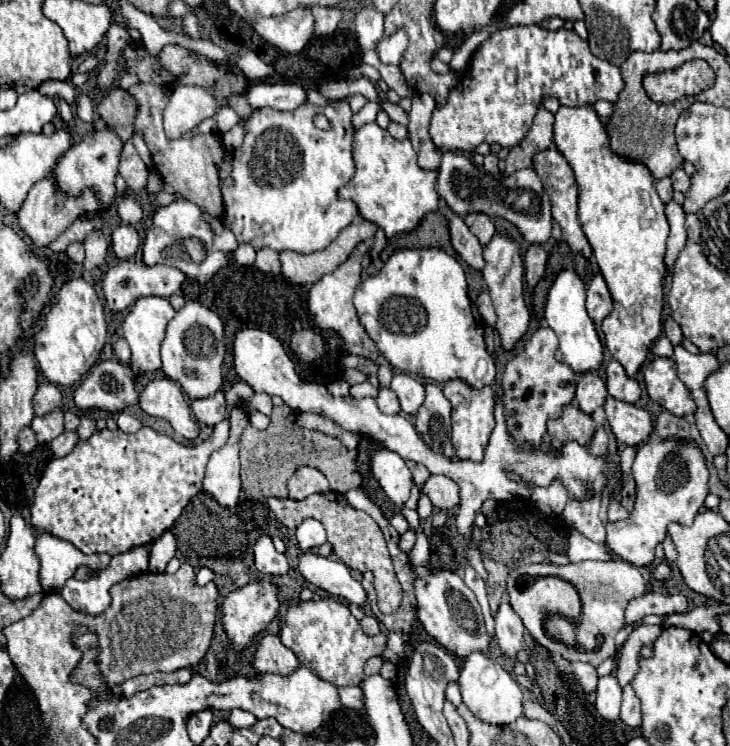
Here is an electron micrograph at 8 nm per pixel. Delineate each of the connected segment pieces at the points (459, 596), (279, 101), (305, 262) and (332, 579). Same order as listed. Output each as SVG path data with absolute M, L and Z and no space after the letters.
M414 567L416 575L416 599L418 599L418 619L424 631L446 651L452 651L456 657L466 661L466 657L474 651L492 653L494 639L488 635L482 619L480 605L474 593L464 585L462 577L454 571L436 571L432 573L428 567Z
M258 83L246 97L254 109L272 107L278 111L294 111L306 103L306 91L294 83Z
M360 221L342 229L340 235L322 251L310 255L300 255L296 251L282 251L280 253L282 275L288 277L292 283L312 285L322 275L332 273L338 265L342 265L352 253L352 249L358 243L374 237L374 233L376 233L376 225L368 221Z
M316 553L300 555L300 573L316 587L328 591L332 597L340 597L348 603L364 607L368 603L368 593L360 581L352 579L350 569L336 559L320 557Z

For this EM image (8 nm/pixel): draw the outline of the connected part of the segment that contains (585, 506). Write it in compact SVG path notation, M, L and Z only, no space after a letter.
M598 495L586 497L586 501L578 501L576 497L572 497L568 501L568 505L564 507L562 517L570 527L578 529L584 537L592 539L594 543L604 543L606 541L606 529L598 517L598 511L600 511Z

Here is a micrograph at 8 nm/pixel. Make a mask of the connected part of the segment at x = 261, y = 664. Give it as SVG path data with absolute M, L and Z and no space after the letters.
M264 633L260 637L260 643L258 643L258 649L256 649L256 655L254 655L254 669L288 677L298 667L300 665L298 665L296 655L280 643L278 635Z

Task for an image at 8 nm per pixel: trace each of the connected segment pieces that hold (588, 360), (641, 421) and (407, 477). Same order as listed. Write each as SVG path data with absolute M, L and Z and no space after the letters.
M560 271L560 275L554 281L554 285L550 287L548 301L546 301L546 315L544 317L548 321L548 327L560 339L556 357L562 363L570 365L576 375L582 375L582 373L588 373L588 371L596 371L602 365L602 357L604 357L602 343L598 339L598 333L596 333L596 327L594 327L592 319L586 313L584 301L586 301L586 287L584 287L582 279L574 271Z
M608 395L604 403L604 411L616 441L622 445L636 447L638 443L646 441L648 435L652 433L650 415L638 405L624 403Z
M382 447L372 451L370 467L374 479L380 483L386 497L396 507L402 507L408 501L412 487L412 475L406 467L406 461L398 453Z

